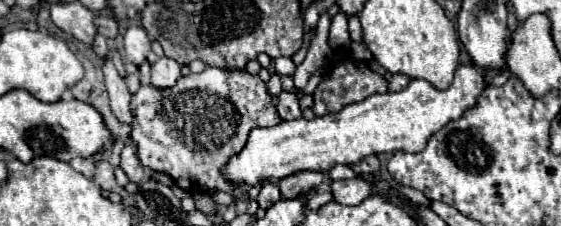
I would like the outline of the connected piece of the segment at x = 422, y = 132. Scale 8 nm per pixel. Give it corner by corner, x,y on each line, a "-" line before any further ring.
474,62
456,68
450,88
438,90
426,80
412,80
402,92
372,94
362,102
348,104
336,114
326,114
314,120
290,120
272,128
256,128
250,132
246,146
238,156
232,156
224,166
224,176
230,182
254,186
264,178
280,180
298,170
328,172
334,164
356,164
370,154
382,152
412,152
424,150
428,138
454,118
462,118
486,88
484,72

